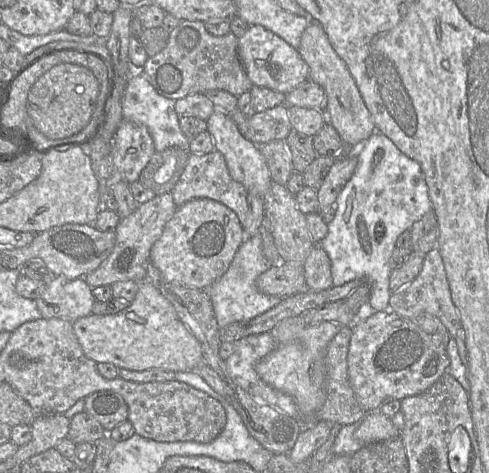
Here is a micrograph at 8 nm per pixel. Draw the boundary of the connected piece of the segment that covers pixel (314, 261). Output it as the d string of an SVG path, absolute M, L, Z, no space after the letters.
M319 243L314 245L302 265L307 289L323 291L334 286L330 259Z

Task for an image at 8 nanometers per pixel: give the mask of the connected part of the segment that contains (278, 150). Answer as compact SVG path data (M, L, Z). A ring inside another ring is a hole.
M273 140L258 146L265 158L272 181L286 186L294 171L291 152L286 140Z

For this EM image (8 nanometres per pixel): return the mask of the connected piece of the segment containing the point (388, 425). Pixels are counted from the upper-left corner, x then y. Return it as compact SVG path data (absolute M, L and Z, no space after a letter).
M375 411L367 413L356 426L355 438L365 444L401 437L390 418Z

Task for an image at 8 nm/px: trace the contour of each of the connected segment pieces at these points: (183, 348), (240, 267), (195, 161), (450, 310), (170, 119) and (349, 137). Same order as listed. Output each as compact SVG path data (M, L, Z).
M146 280L135 282L139 283L136 297L122 312L90 314L71 323L84 354L96 363L111 363L119 369L192 371L204 362L199 341L179 319L173 305L153 284Z
M261 233L246 237L226 273L214 284L202 290L210 299L220 328L252 320L280 302L282 298L263 294L256 286L256 279L271 266L263 254Z
M217 150L208 154L191 153L179 180L171 192L167 193L171 193L177 207L194 199L209 198L218 201L236 213L243 229L249 227L248 191L241 183L232 179L224 156Z
M437 247L425 254L419 275L410 284L391 294L389 307L400 316L412 320L423 313L431 314L443 323L452 338L463 334L460 314L452 301L444 263Z
M138 70L126 82L121 97L123 119L145 126L152 137L155 151L163 151L169 147L189 149L190 140L180 129L180 116L175 110L175 101L160 95L146 78L144 72Z
M310 19L301 36L298 51L309 66L309 79L319 84L327 94L326 123L333 125L347 146L357 149L376 131L376 126L355 79L319 22Z

